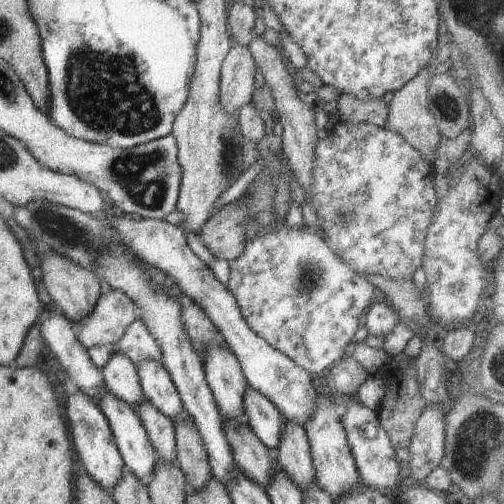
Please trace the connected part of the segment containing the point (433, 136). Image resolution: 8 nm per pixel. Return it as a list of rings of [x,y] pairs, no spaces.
[[[428,66],[422,68],[420,72],[407,82],[399,91],[393,95],[392,101],[387,105],[387,123],[385,128],[389,131],[401,134],[416,150],[422,153],[425,159],[434,164],[435,150],[441,139],[437,122],[429,111],[429,82],[430,72]]]

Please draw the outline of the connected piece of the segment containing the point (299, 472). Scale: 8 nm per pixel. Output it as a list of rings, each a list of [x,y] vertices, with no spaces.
[[[284,418],[281,428],[276,462],[304,492],[312,481],[316,481],[309,438],[296,421]]]

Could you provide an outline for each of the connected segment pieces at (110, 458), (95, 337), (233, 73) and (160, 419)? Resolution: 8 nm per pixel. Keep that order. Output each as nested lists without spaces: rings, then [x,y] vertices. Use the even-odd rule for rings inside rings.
[[[82,391],[67,393],[66,418],[69,418],[70,428],[72,428],[72,442],[78,456],[82,459],[85,471],[106,491],[113,489],[116,481],[124,474],[126,468],[120,451],[116,446],[116,441],[111,431],[108,419],[99,409],[93,400]]]
[[[118,289],[101,294],[87,317],[72,322],[78,342],[88,350],[118,342],[126,329],[138,318],[136,305]]]
[[[236,45],[223,60],[219,78],[219,101],[231,115],[251,103],[254,87],[255,60],[249,47]]]
[[[146,398],[137,404],[135,412],[141,420],[150,442],[158,454],[158,458],[164,459],[167,463],[176,464],[175,426],[171,418],[162,414]]]

